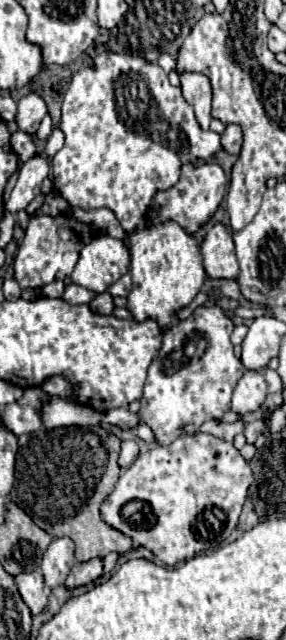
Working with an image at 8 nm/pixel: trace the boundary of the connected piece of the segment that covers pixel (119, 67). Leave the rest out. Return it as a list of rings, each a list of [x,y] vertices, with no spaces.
[[[110,51],[100,53],[92,67],[84,67],[72,77],[62,101],[60,129],[66,141],[50,159],[54,189],[72,207],[82,207],[86,211],[100,207],[112,209],[128,233],[144,225],[144,215],[154,193],[168,189],[178,181],[182,163],[208,159],[222,149],[220,135],[214,131],[202,131],[192,105],[182,97],[178,87],[170,85],[168,75],[158,65],[148,63],[138,55],[120,55]]]

